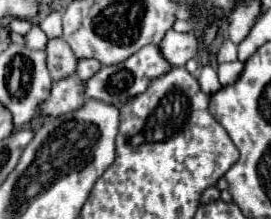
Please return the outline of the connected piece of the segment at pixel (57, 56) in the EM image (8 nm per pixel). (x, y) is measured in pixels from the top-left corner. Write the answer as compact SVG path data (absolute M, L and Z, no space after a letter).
M61 37L49 39L45 51L47 51L47 67L55 81L69 77L75 71L77 59L75 59L71 47L65 43L65 39L61 39Z

